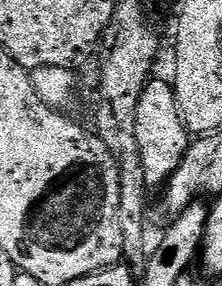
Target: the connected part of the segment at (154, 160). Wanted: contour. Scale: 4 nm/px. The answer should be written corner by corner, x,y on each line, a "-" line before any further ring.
149,78
138,101
138,149
142,149
142,170
146,172
146,185
160,189
178,169
190,142
190,132
180,115
176,89
164,79

